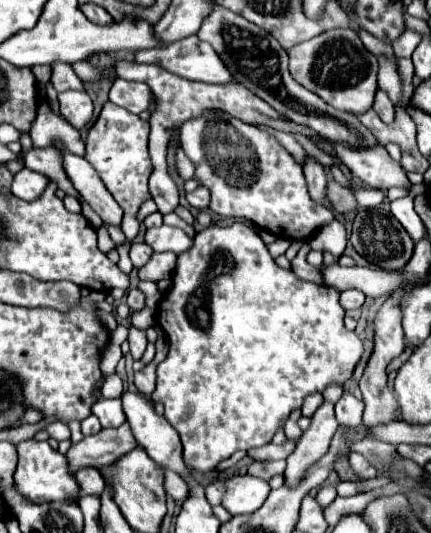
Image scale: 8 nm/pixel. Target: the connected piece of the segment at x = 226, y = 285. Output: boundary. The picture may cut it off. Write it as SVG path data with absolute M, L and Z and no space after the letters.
M233 223L231 227L209 225L203 231L199 231L195 235L193 247L187 253L181 253L177 257L177 269L173 275L173 283L157 307L157 321L167 335L169 355L157 367L157 387L151 395L151 401L161 401L165 405L165 417L181 437L185 467L189 471L207 473L207 471L217 469L217 465L223 459L231 457L239 449L247 451L253 447L267 445L271 441L271 437L275 435L275 431L281 427L283 419L287 419L293 409L299 409L307 395L311 395L315 391L323 391L329 383L343 385L351 377L351 373L353 373L353 369L363 353L361 339L353 331L347 331L343 327L343 315L345 315L345 309L339 305L339 291L337 289L333 289L329 285L317 285L311 281L297 279L293 275L293 271L285 271L285 269L277 267L273 257L269 255L267 247L265 247L265 243L257 235L257 231L253 231L253 227L249 227L245 223Z

